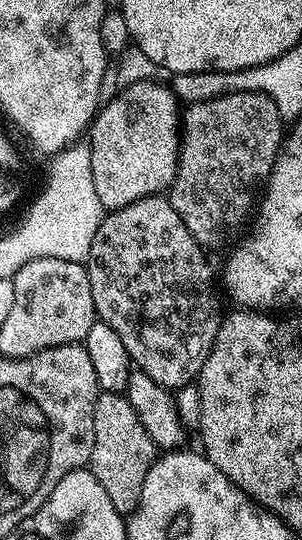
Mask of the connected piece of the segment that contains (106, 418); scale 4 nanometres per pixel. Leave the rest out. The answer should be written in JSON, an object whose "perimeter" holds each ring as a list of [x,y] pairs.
{"perimeter":[[[105,391],[98,396],[94,405],[94,449],[90,470],[98,477],[98,485],[106,489],[114,509],[122,516],[131,515],[142,493],[142,481],[150,473],[158,458],[156,442],[146,433],[134,405],[130,405],[127,394]]]}

